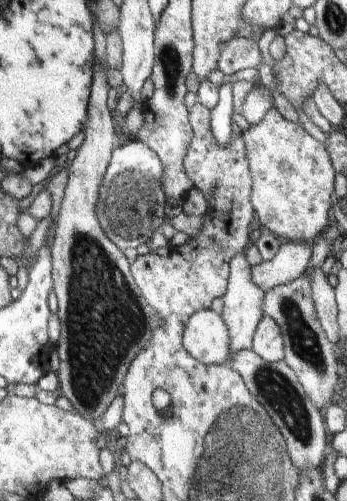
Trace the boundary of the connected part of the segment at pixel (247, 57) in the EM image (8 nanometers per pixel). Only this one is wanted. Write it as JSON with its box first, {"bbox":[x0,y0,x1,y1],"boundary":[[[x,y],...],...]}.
{"bbox":[218,37,262,74],"boundary":[[[234,37],[220,46],[218,70],[224,74],[234,74],[244,68],[258,68],[262,57],[258,43],[246,37]]]}

